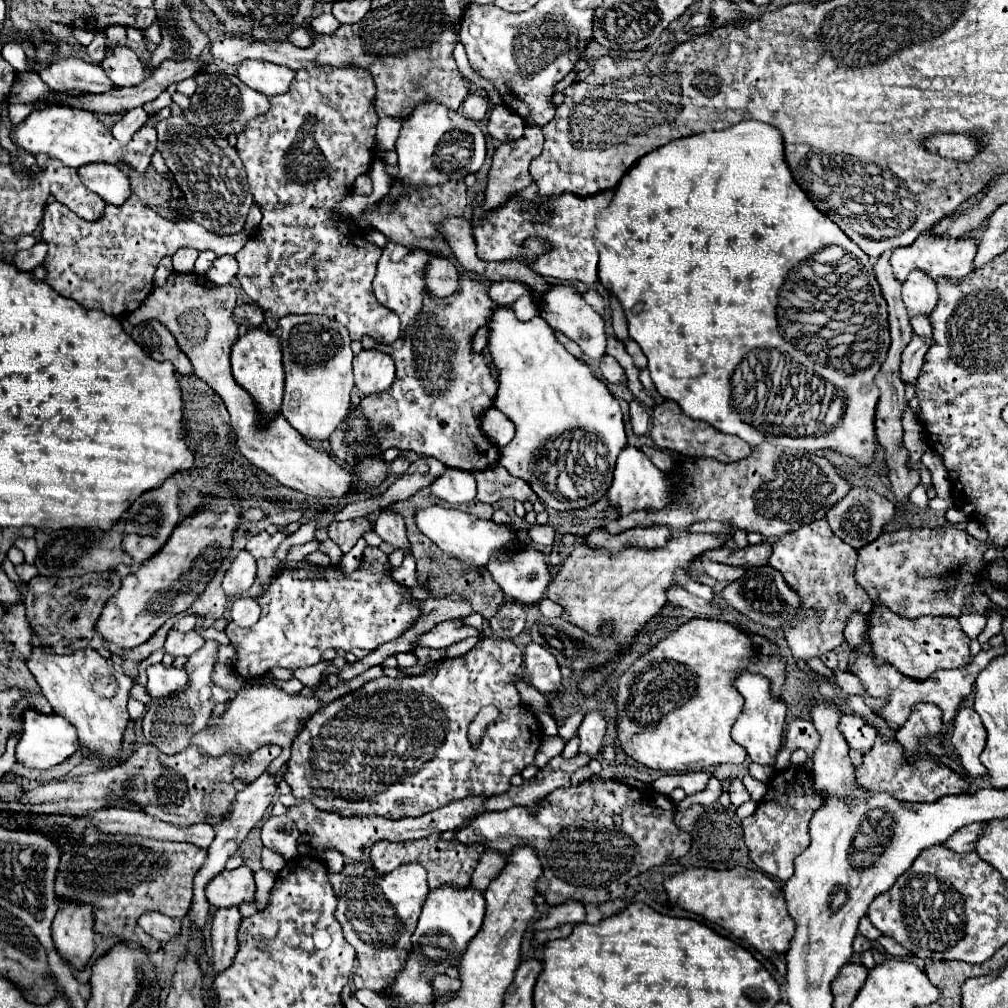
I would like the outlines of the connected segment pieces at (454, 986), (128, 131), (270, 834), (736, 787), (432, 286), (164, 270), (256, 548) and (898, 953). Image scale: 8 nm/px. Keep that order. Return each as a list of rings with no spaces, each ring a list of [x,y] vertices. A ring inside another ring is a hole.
[[[434,975],[432,977],[432,987],[436,987],[436,999],[448,993],[454,993],[460,989],[460,981],[458,979],[450,979],[448,975]]]
[[[134,107],[132,111],[128,111],[120,121],[114,123],[112,127],[112,135],[114,139],[122,139],[122,143],[130,143],[132,135],[144,127],[144,123],[148,121],[148,113],[142,107]]]
[[[272,815],[262,827],[264,847],[280,853],[286,861],[298,855],[298,847],[296,847],[298,837],[300,837],[300,831],[296,823],[292,823],[292,819],[288,819],[286,815],[280,815],[280,817]]]
[[[732,779],[732,781],[730,781],[728,793],[730,793],[730,799],[732,799],[732,805],[734,805],[734,807],[740,807],[742,803],[750,801],[750,793],[746,791],[746,787],[744,787],[744,783],[742,783],[740,779]]]
[[[430,255],[426,267],[426,291],[432,297],[450,297],[458,287],[458,271],[448,257]]]
[[[164,257],[160,261],[156,273],[154,273],[154,285],[158,285],[158,287],[164,285],[164,281],[168,279],[168,275],[170,275],[170,257]]]
[[[266,531],[254,535],[248,543],[246,543],[246,551],[252,553],[256,559],[260,557],[274,557],[274,551],[278,549],[278,545],[282,543],[282,531],[268,535]]]
[[[880,937],[878,939],[878,943],[886,949],[886,953],[888,955],[892,955],[892,957],[910,957],[910,951],[906,951],[904,947],[900,947],[894,939],[888,939],[888,937]]]

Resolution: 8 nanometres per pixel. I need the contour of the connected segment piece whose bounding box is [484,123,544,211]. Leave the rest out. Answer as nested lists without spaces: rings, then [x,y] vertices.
[[[524,123],[524,135],[520,139],[502,143],[502,147],[496,149],[494,159],[492,159],[492,169],[488,173],[488,187],[486,187],[486,205],[484,207],[488,211],[506,203],[510,193],[516,193],[518,189],[524,189],[532,183],[532,177],[528,175],[528,167],[530,167],[530,161],[542,153],[542,143],[544,143],[542,127]]]

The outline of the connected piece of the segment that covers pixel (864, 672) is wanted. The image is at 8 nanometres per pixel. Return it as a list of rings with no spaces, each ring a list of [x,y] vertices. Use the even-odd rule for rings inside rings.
[[[988,647],[982,649],[974,659],[972,663],[968,663],[966,667],[960,667],[960,669],[952,669],[952,671],[938,671],[936,675],[928,677],[926,681],[916,681],[916,679],[906,679],[902,673],[898,673],[894,667],[890,665],[882,665],[878,667],[876,665],[876,659],[872,655],[864,655],[862,651],[856,653],[856,663],[854,663],[854,669],[852,673],[862,681],[862,685],[866,687],[866,691],[872,695],[872,697],[884,697],[888,703],[886,707],[882,709],[882,717],[896,723],[896,725],[904,725],[904,721],[908,719],[910,715],[910,709],[914,703],[920,703],[920,701],[926,701],[926,703],[934,703],[942,709],[942,721],[944,725],[950,725],[950,721],[954,719],[956,715],[956,709],[960,707],[960,703],[972,693],[972,687],[974,687],[974,681],[976,681],[976,675],[996,657],[1000,655],[1006,655],[1006,647]]]

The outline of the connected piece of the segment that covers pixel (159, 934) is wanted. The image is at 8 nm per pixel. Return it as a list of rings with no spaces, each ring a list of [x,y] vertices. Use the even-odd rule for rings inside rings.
[[[146,913],[144,917],[140,917],[140,927],[160,943],[168,943],[180,935],[182,923],[180,919],[170,919],[162,913]]]

